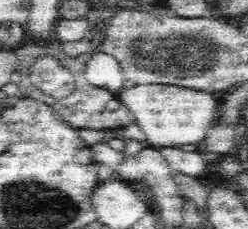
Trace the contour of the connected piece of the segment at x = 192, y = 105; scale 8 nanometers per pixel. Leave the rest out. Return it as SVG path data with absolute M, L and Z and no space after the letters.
M139 84L120 93L127 109L144 133L149 147L176 147L193 143L201 146L206 131L217 123L221 98L211 92L179 87L173 84Z

